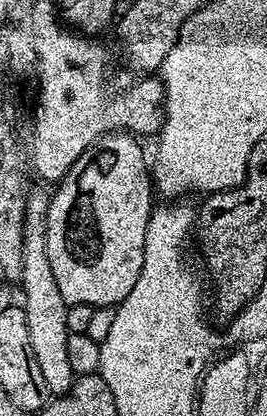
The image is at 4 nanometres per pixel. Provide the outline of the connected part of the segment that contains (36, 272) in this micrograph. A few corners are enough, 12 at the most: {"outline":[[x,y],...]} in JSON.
{"outline":[[48,191],[27,194],[21,305],[52,395],[69,368],[67,302],[47,255]]}

